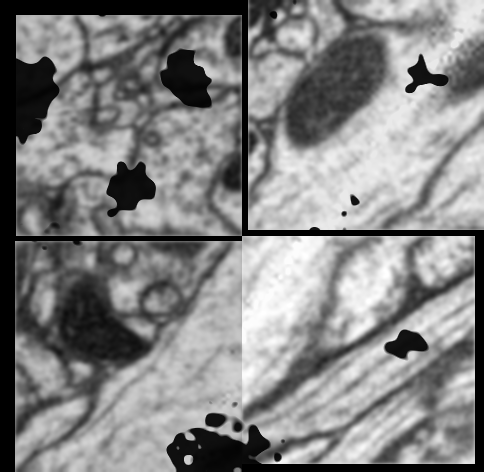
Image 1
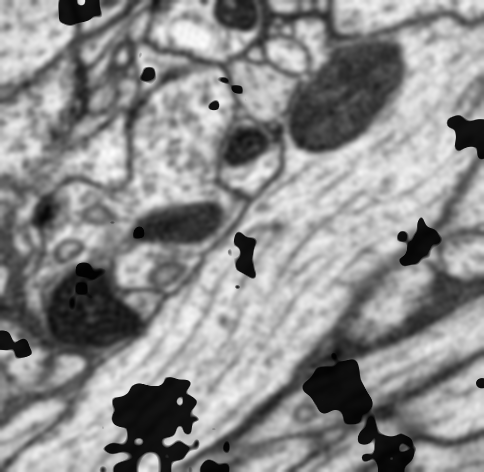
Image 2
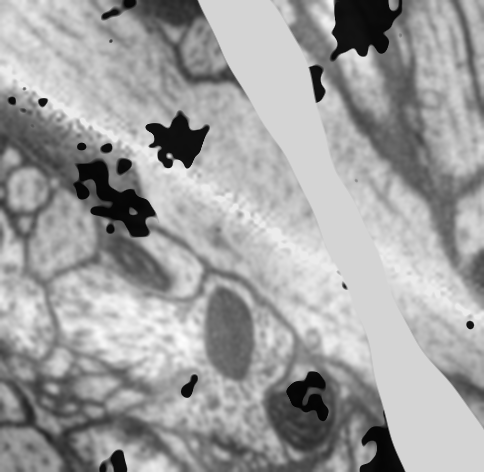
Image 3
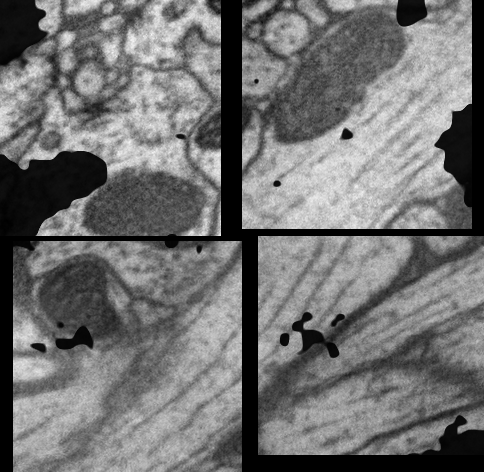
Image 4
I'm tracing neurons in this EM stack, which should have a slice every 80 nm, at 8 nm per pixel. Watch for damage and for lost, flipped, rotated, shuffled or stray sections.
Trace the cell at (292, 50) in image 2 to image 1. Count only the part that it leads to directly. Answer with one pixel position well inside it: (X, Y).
(298, 35)

